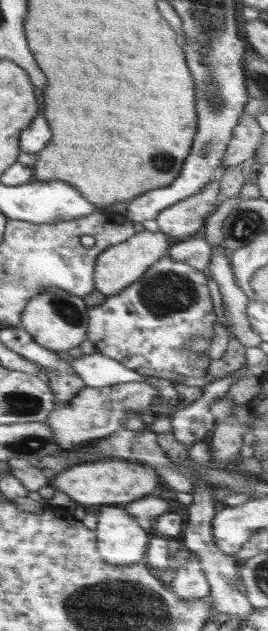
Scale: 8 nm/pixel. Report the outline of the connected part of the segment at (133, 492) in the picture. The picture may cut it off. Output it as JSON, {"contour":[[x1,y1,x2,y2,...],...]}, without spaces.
{"contour":[[110,458,84,462,65,468,62,472,51,476,50,487,56,487,69,495,74,505,82,505,87,509,98,509,105,506,114,506,130,503,151,494,160,480,152,468,137,464,130,460]]}

